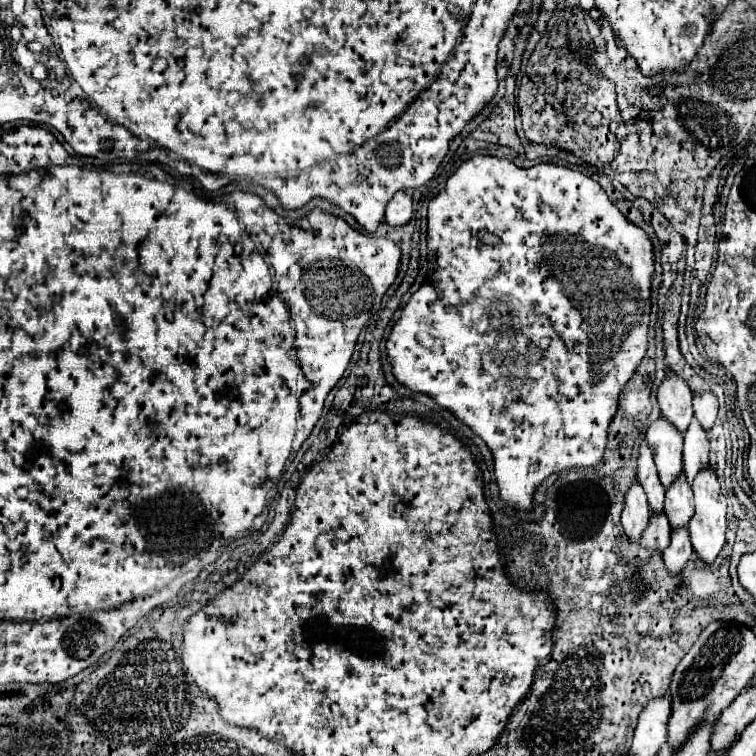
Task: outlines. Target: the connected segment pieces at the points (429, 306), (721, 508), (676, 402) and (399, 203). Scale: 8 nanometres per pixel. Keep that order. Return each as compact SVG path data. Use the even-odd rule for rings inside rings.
M473 156L469 160L465 160L453 176L449 176L445 188L429 202L429 214L427 214L427 256L431 256L431 262L435 264L435 270L429 272L429 278L419 286L419 290L409 298L409 302L403 306L401 310L401 316L399 320L395 322L389 338L387 338L387 360L391 362L391 370L393 370L393 376L395 380L405 386L407 390L413 390L413 392L421 392L421 394L427 394L429 398L433 398L437 404L441 404L443 408L447 408L459 422L463 422L465 426L469 426L479 438L483 438L483 442L487 444L487 448L491 450L493 454L493 464L495 464L495 480L497 480L497 488L499 488L499 498L513 506L513 508L519 508L521 512L531 512L533 510L533 492L539 488L541 482L545 482L551 474L555 472L563 472L563 470L569 470L569 468L589 468L589 466L597 466L603 458L603 452L605 452L605 444L607 444L607 430L609 430L609 424L615 416L615 408L617 408L617 400L619 400L619 392L623 390L623 386L629 382L629 378L635 374L635 370L639 368L641 360L645 358L645 352L647 352L647 330L649 330L649 314L651 314L651 282L653 282L653 272L655 272L655 250L653 250L653 242L651 238L647 236L647 232L635 224L631 224L621 212L619 208L607 198L607 194L601 190L601 186L591 180L589 176L577 172L577 170L571 170L571 168L565 168L565 166L555 166L555 164L537 164L537 166L531 166L531 168L519 168L515 166L513 162L509 162L507 158L497 158L497 156ZM517 356L525 356L529 360L529 364L537 364L541 362L541 366L545 368L545 378L539 378L539 380L533 380L529 386L521 388L521 390L511 390L511 386L505 382L505 378L501 378L499 374L499 366L505 358L515 358Z
M713 466L697 474L693 482L693 494L695 494L695 516L689 522L689 536L691 536L693 552L699 556L703 564L713 564L713 560L717 558L717 554L721 552L725 544L725 530L727 530L727 520L725 520L727 500L719 490L719 482L717 482Z
M669 374L657 392L657 402L663 418L667 418L667 422L671 422L681 434L687 432L687 426L693 418L691 398L693 394L689 386L675 374Z
M395 192L391 202L385 210L385 222L389 226L401 226L407 224L411 218L411 196L407 192Z

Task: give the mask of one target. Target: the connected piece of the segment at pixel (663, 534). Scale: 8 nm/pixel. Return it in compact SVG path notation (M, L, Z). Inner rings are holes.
M665 514L651 516L649 528L643 532L643 538L641 538L641 546L657 554L663 554L669 546L669 536L671 536L671 530L667 524L667 516Z

